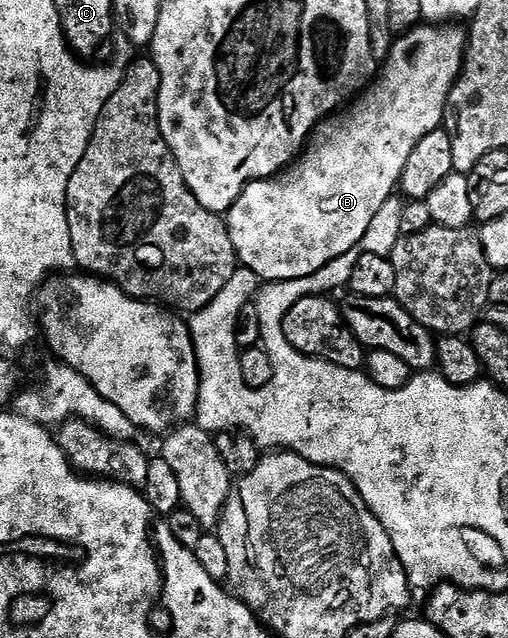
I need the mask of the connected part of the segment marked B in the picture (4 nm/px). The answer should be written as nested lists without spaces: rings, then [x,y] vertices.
[[[421,23],[408,33],[399,34],[393,40],[388,58],[382,63],[382,68],[375,80],[343,112],[339,115],[329,116],[312,130],[312,136],[307,142],[306,148],[287,169],[277,173],[275,177],[267,177],[264,181],[251,181],[245,187],[242,195],[238,195],[238,199],[226,214],[230,239],[234,243],[234,251],[239,264],[243,268],[254,271],[257,278],[264,283],[293,281],[302,279],[306,275],[314,275],[314,271],[326,267],[326,263],[338,259],[338,255],[346,255],[352,251],[354,243],[358,243],[358,239],[362,239],[362,235],[366,235],[366,227],[370,227],[374,215],[378,215],[378,207],[382,207],[382,203],[386,203],[386,199],[397,192],[400,176],[406,167],[406,159],[410,159],[410,151],[414,151],[414,147],[418,147],[418,139],[422,139],[422,135],[430,135],[430,131],[441,128],[444,114],[448,108],[448,96],[458,79],[461,67],[464,66],[466,33],[463,28],[460,30],[460,27],[456,23]]]

